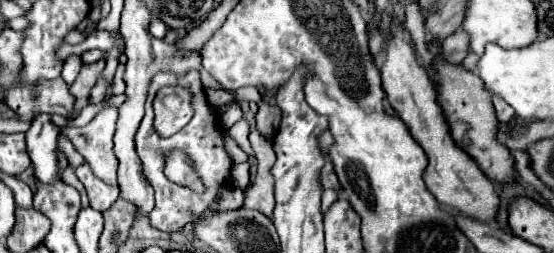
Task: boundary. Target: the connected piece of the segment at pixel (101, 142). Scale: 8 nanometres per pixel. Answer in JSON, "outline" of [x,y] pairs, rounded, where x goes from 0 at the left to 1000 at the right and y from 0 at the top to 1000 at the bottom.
{"outline":[[[204,186],[204,194],[197,202],[193,257],[190,257],[190,273],[186,273],[186,312],[193,320],[193,360],[190,360],[190,391],[186,391],[186,407],[190,407],[186,431],[168,462],[164,486],[157,486],[157,494],[150,494],[150,502],[135,502],[132,518],[125,518],[125,494],[121,494],[121,502],[110,510],[110,518],[128,549],[128,565],[135,573],[135,589],[153,621],[153,636],[168,660],[168,684],[171,684],[175,700],[182,700],[186,715],[204,723],[204,731],[208,731],[208,715],[211,715],[211,692],[208,692],[208,676],[211,676],[211,621],[208,621],[208,605],[204,605],[204,526],[208,526],[208,486],[211,486],[211,462],[215,462],[215,431],[204,423],[204,415],[197,415],[197,399],[200,399],[200,383],[204,383],[204,368],[200,368],[200,328],[204,328],[208,273],[211,273],[211,257],[215,257],[215,241],[211,241],[215,217],[218,217],[215,186]]]}

